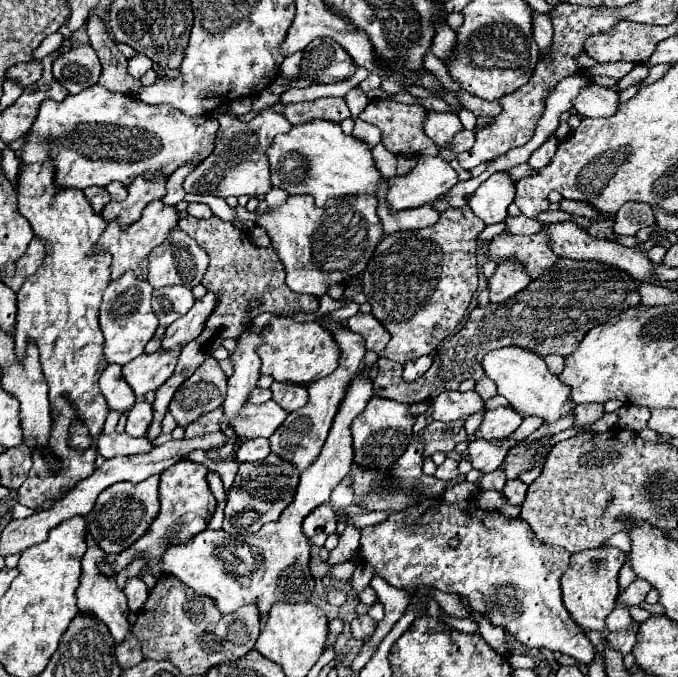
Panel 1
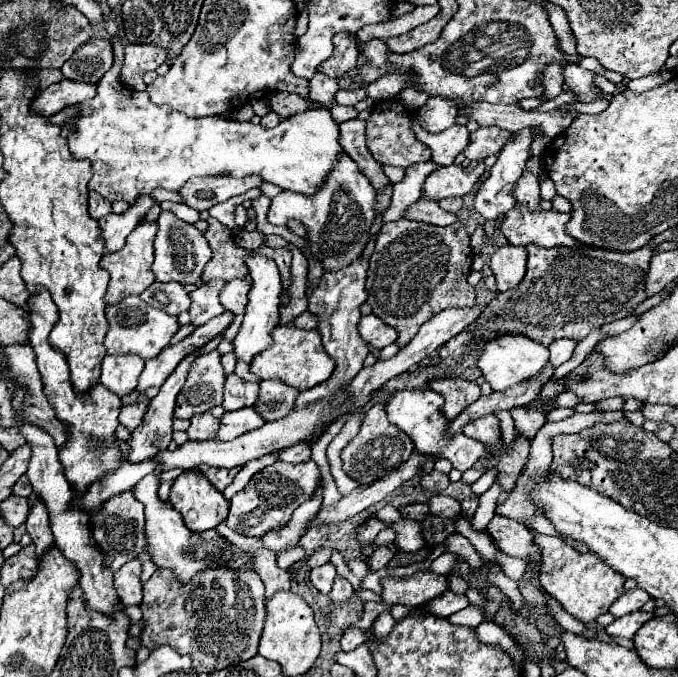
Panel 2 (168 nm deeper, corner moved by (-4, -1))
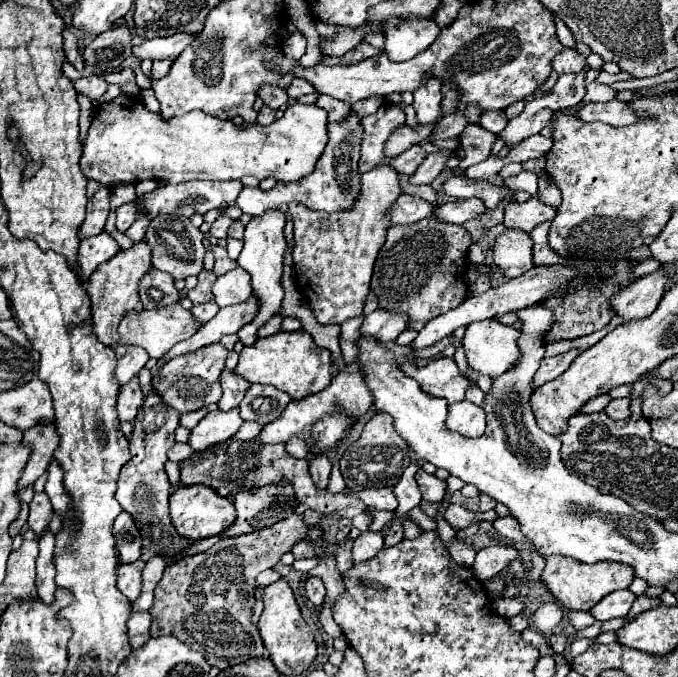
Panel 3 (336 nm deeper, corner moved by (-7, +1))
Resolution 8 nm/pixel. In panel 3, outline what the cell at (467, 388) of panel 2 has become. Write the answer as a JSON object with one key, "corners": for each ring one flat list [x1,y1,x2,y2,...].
{"corners":[[450,357,436,359,422,369,416,369,412,363,404,363,402,371,408,377,416,379,426,393,434,397,442,397,450,405,466,399,466,389,470,387,470,381,458,371,454,359]]}

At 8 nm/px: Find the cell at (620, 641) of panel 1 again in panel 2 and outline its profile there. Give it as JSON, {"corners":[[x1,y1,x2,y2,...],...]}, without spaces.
{"corners":[[635,611,635,613,629,613,625,617,619,617,615,619,613,623,609,623,605,627,605,631,609,635,621,635,621,637,627,637,627,639,633,639,633,635,637,633,637,629,649,621,655,613,647,613,647,611]]}

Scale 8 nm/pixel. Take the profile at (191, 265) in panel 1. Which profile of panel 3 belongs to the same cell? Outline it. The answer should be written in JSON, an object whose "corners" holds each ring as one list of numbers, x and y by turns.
{"corners":[[158,215,156,219,152,219,146,231,146,241,152,245,152,265,164,273,170,273,174,279,200,275,200,271,204,269,206,255,202,239,202,231,194,227,184,215]]}

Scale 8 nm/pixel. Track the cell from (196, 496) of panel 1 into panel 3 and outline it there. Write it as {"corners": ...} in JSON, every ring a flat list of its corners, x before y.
{"corners":[[198,483,196,487,178,487,170,495,170,515,172,515,174,527,182,537,198,541,198,539,220,535,226,527,230,527,236,519,236,509,230,499,216,495,212,487,204,487,202,483]]}

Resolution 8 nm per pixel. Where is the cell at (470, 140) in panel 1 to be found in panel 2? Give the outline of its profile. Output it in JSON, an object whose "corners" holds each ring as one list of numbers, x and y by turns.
{"corners":[[417,113,411,115,411,129,415,133,415,137,419,141,423,141,429,149,431,149,431,161,435,165,451,165,455,161,455,157,465,149,465,145,469,143,469,131,467,127,461,127,461,125,453,125,437,135,431,135,427,133,419,119,417,119]]}

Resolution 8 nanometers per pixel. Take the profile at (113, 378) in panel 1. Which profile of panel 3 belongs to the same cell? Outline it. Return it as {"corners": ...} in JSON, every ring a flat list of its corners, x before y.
{"corners":[[118,345,114,351,116,351,116,359,118,359,114,377,120,385,124,385,132,377,136,377,138,371,146,365,148,353,142,347,134,347,134,345]]}

